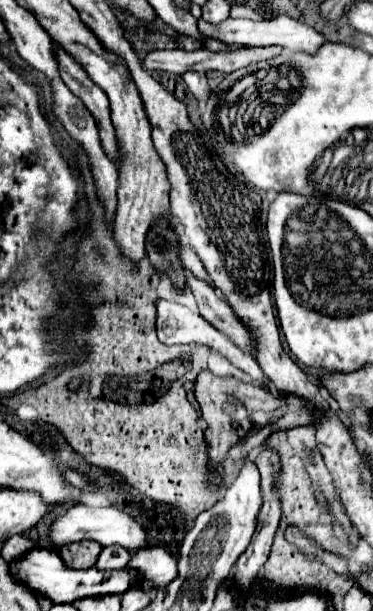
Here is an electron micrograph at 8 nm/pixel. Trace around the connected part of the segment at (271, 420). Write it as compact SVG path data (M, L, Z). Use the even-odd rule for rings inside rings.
M201 370L195 378L195 400L201 406L201 416L207 422L205 430L205 446L207 446L207 468L209 468L209 486L225 484L225 460L243 460L253 448L259 448L265 438L269 438L277 430L295 428L303 424L311 424L313 412L307 402L295 396L273 394L271 390L257 388L235 376L217 376L211 370Z

